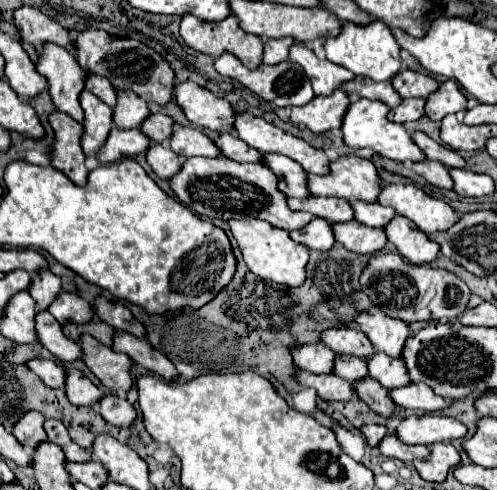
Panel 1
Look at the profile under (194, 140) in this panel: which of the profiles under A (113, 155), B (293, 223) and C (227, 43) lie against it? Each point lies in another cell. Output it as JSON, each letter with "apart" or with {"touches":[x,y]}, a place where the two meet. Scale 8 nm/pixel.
{"A":"apart","B":{"touches":[200,156]},"C":"apart"}

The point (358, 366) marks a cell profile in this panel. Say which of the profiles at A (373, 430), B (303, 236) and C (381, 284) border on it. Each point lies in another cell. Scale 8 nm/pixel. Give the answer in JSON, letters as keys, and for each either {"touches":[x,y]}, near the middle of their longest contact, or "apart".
{"A":"apart","B":"apart","C":"apart"}

